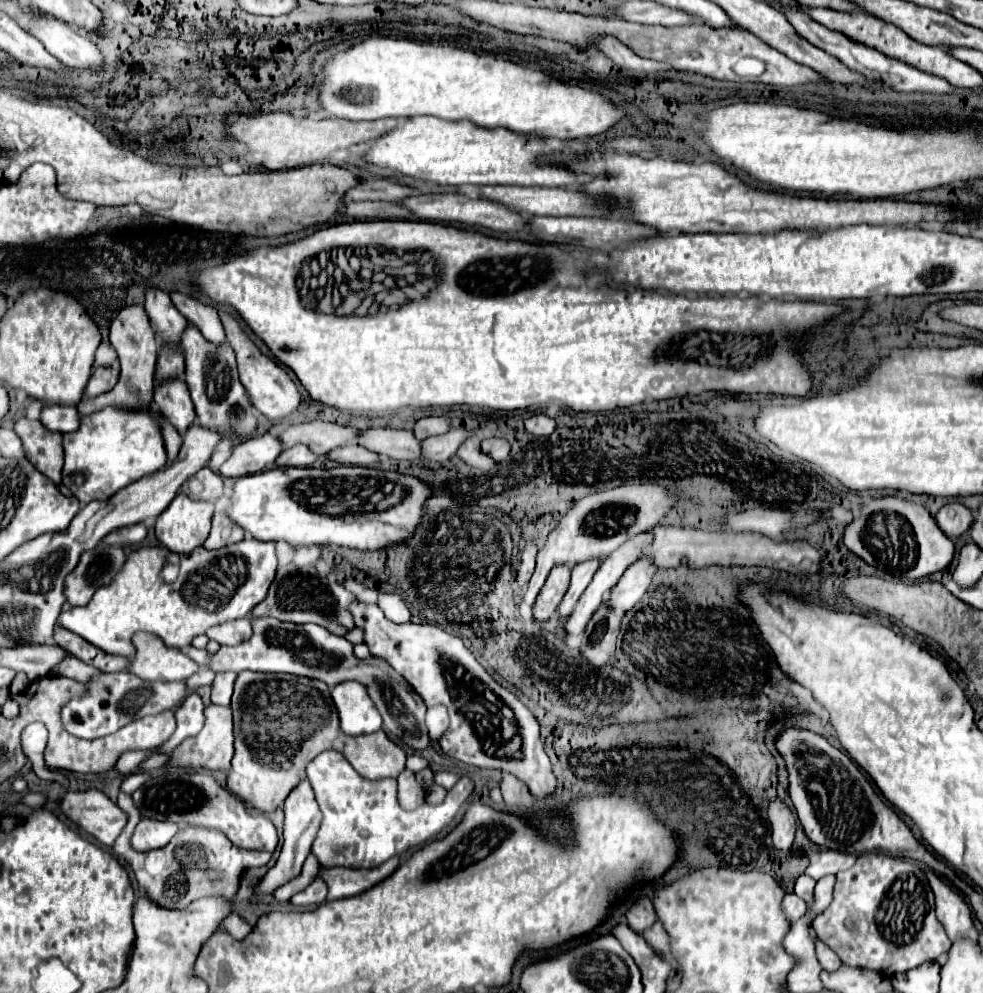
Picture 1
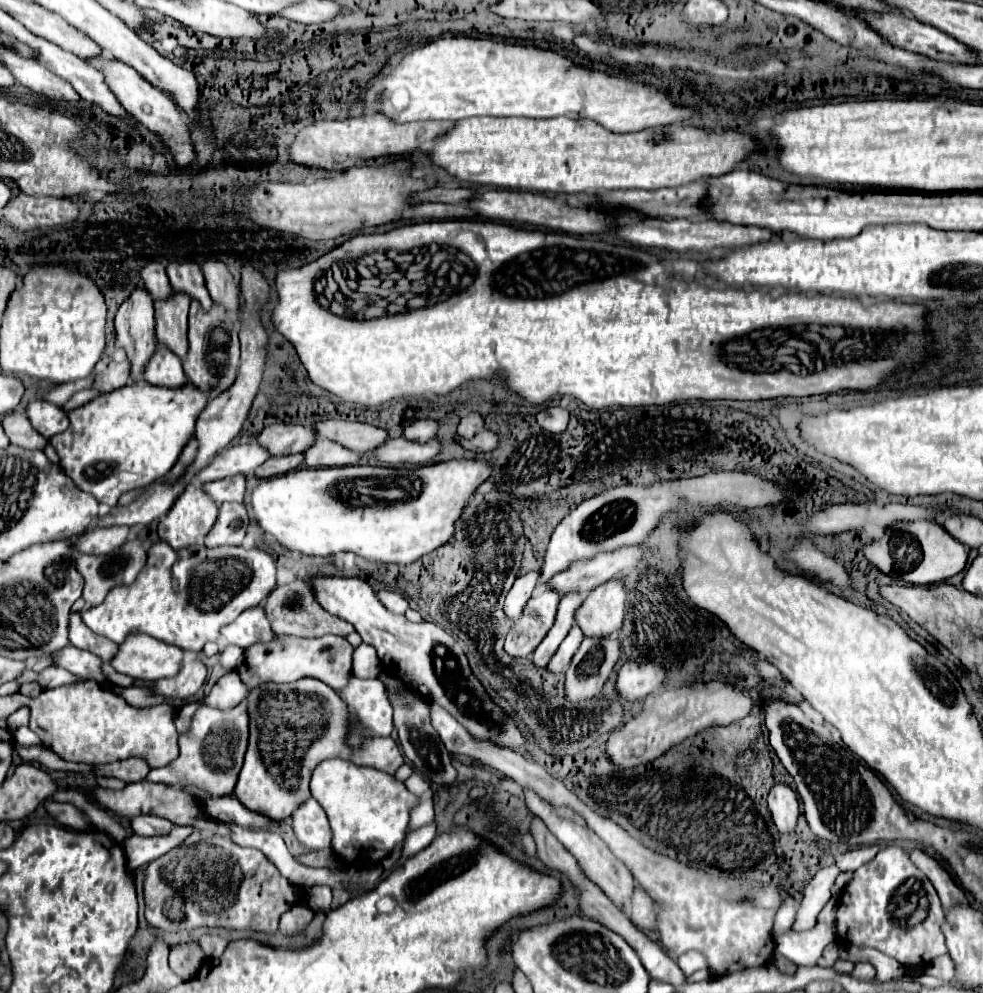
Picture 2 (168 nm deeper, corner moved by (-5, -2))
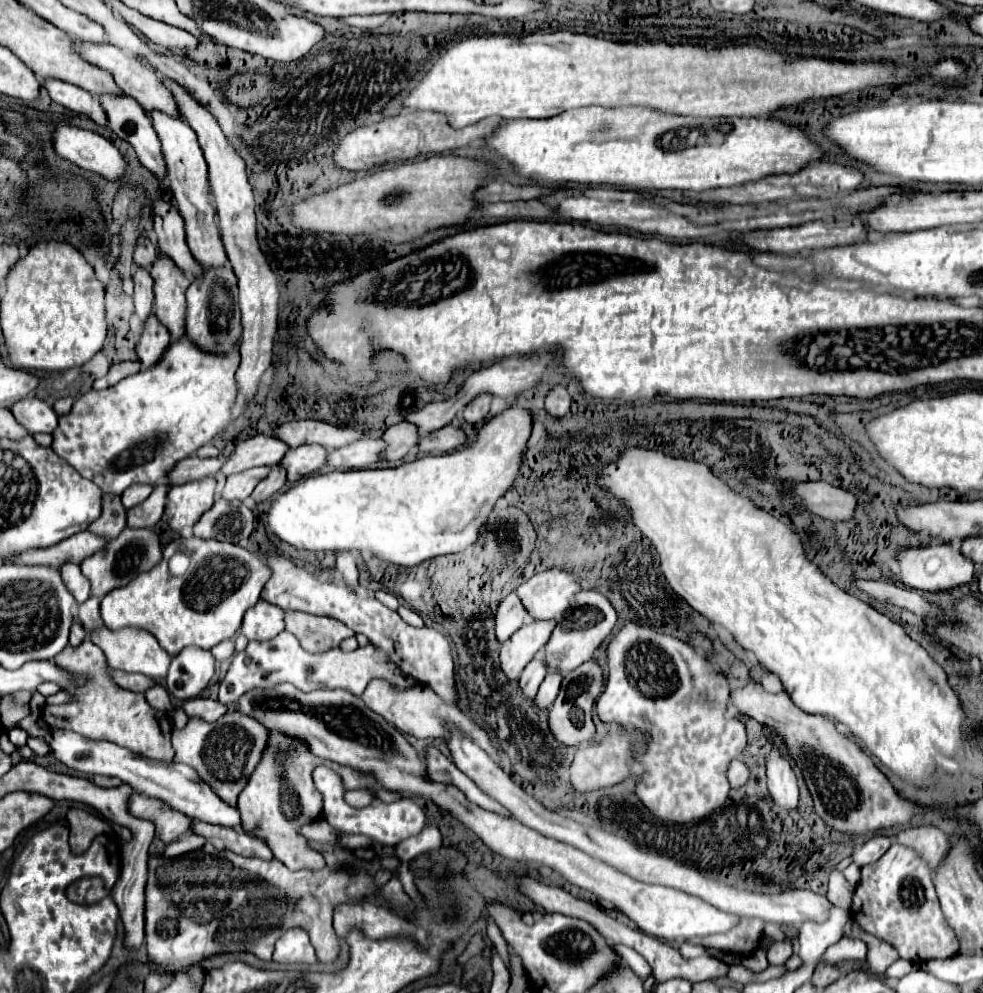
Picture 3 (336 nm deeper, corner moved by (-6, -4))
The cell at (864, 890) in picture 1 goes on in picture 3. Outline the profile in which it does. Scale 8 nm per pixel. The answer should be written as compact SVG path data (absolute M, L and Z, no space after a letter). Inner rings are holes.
M893 842L875 864L861 868L861 882L853 896L853 916L865 932L889 942L909 962L951 958L959 952L959 940L943 918L927 862L903 844Z

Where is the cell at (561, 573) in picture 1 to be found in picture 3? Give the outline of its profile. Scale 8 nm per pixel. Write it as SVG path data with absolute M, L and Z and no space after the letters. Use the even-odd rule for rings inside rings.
M531 622L521 626L503 646L501 646L501 670L507 680L517 680L523 672L525 664L533 660L539 648L547 644L547 636L551 636L551 628L555 622Z

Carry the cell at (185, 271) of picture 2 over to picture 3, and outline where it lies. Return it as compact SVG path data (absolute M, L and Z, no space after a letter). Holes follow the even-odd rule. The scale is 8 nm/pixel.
M159 198L159 200L153 200L151 212L153 212L155 234L157 234L161 252L171 256L185 274L199 278L203 268L195 262L195 258L191 256L191 252L187 248L185 226L183 226L183 218L179 216L177 208Z

